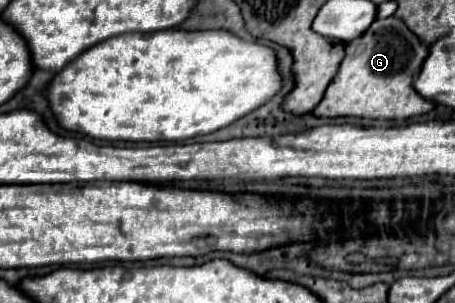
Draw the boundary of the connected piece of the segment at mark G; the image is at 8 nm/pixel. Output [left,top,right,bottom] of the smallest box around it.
[313,17,435,119]

